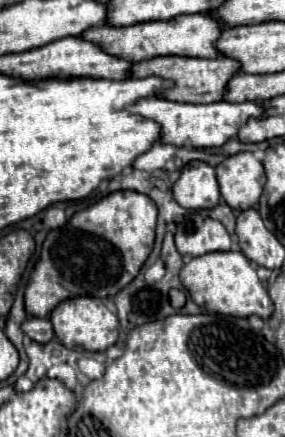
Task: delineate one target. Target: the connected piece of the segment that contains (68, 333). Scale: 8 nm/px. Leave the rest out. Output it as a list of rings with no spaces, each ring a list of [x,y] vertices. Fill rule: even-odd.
[[[72,297],[62,301],[50,315],[56,337],[70,349],[80,347],[84,351],[106,351],[118,341],[118,317],[110,311],[102,299],[94,297]]]

